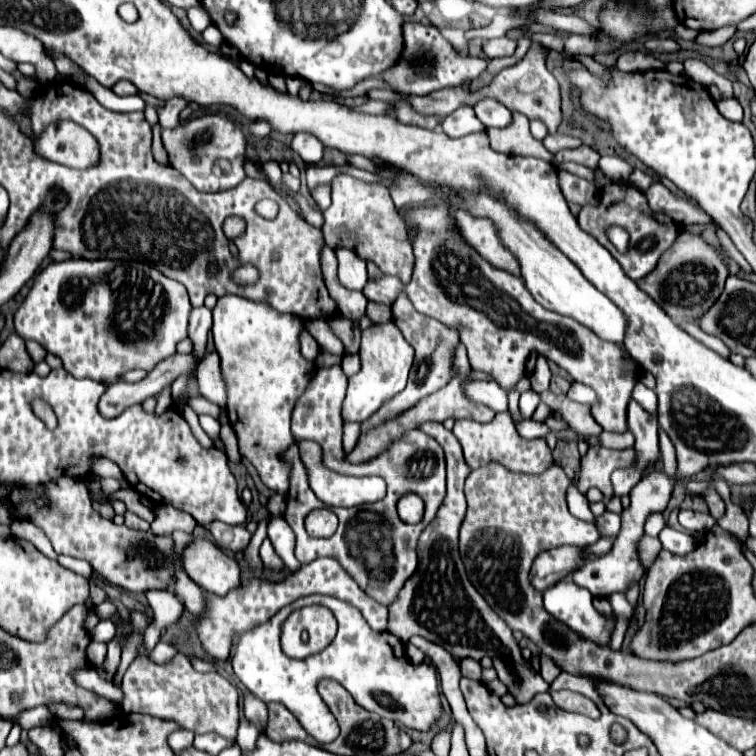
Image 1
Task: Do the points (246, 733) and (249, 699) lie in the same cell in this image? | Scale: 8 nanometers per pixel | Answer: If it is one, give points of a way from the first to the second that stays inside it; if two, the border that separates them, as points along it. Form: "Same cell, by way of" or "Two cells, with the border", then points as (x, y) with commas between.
Two cells, with the border (241, 714), (243, 714), (244, 716), (246, 716), (246, 718), (252, 720), (252, 722), (256, 724), (260, 736)

